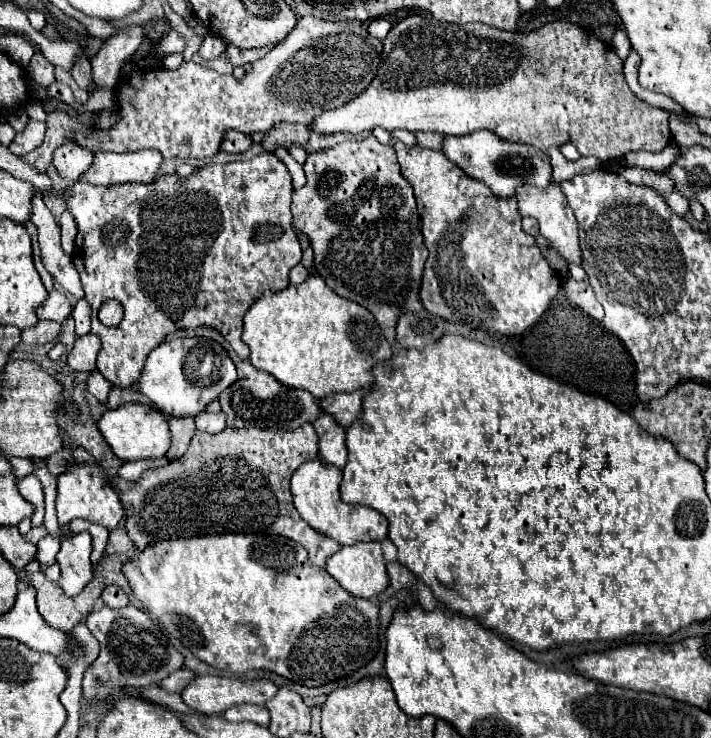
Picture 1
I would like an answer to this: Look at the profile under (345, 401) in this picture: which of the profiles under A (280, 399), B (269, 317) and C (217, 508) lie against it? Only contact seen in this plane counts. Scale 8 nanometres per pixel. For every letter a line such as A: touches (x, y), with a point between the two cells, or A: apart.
A: touches (320, 406)
B: touches (345, 391)
C: apart

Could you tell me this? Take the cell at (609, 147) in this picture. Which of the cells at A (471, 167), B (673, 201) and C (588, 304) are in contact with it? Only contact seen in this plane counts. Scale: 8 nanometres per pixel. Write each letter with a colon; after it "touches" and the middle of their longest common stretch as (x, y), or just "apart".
A: touches (500, 138)
B: apart
C: apart

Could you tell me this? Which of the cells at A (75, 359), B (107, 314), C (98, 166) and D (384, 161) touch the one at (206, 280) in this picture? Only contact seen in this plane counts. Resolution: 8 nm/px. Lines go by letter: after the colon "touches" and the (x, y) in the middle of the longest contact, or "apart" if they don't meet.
A: touches (99, 350)
B: touches (101, 307)
C: touches (116, 183)
D: touches (291, 211)

